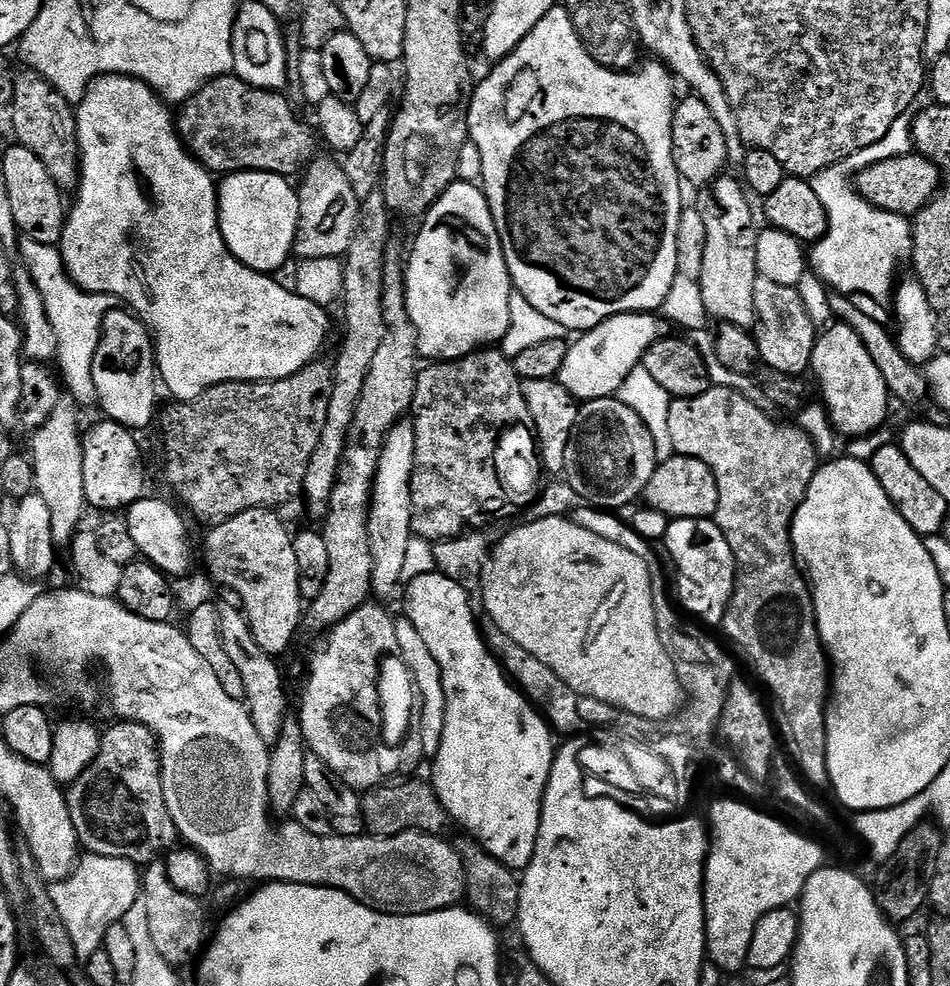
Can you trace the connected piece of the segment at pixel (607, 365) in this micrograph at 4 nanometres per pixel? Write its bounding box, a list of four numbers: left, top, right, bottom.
[558,312,665,402]

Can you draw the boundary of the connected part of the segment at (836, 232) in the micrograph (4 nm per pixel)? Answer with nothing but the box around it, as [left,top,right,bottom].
[810,119,913,302]

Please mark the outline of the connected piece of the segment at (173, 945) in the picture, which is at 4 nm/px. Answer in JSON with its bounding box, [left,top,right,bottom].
[142,862,210,970]

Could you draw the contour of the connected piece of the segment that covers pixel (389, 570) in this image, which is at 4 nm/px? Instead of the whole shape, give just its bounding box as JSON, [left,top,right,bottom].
[368,419,416,597]

